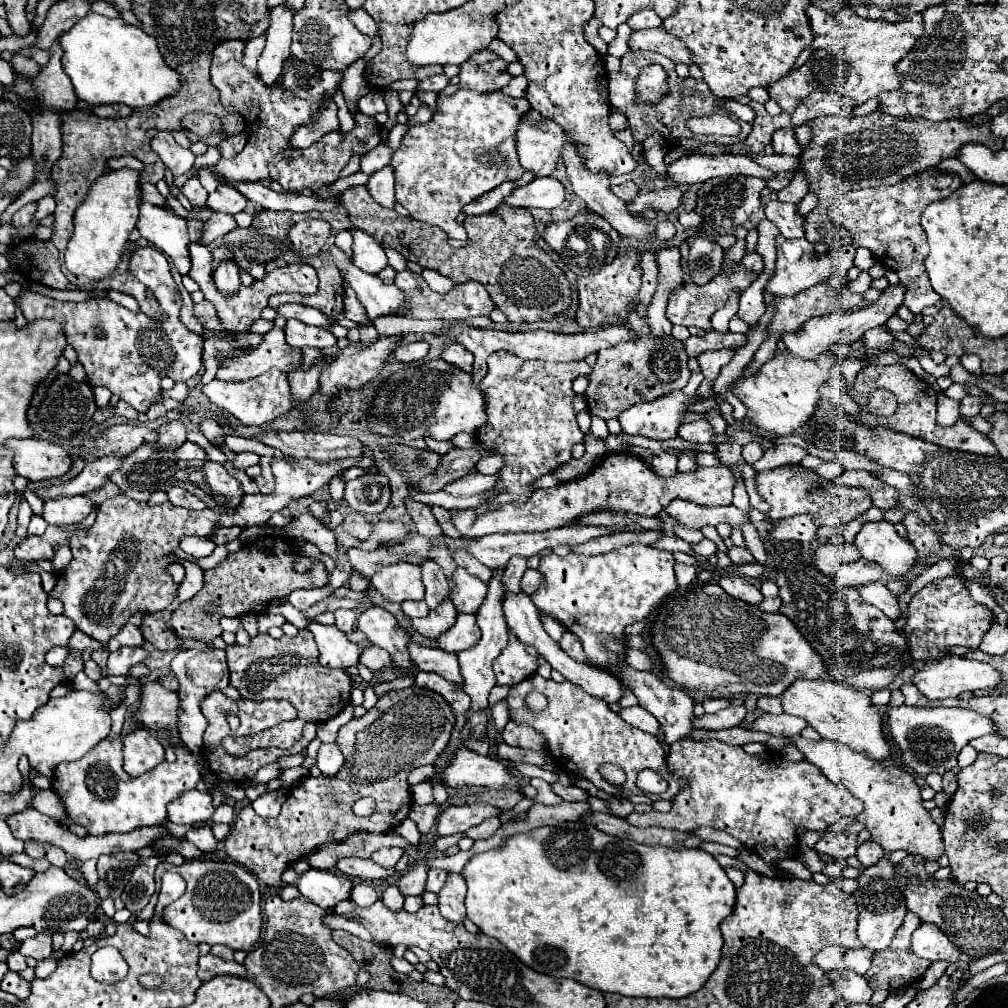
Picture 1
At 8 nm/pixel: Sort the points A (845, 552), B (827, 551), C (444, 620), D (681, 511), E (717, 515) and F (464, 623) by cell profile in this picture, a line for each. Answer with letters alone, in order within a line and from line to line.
A B
C
D E
F

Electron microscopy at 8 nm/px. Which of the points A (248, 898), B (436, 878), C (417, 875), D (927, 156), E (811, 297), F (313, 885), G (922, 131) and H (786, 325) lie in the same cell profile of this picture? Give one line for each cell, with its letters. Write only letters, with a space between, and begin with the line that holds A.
A
B
C
D G
E H
F

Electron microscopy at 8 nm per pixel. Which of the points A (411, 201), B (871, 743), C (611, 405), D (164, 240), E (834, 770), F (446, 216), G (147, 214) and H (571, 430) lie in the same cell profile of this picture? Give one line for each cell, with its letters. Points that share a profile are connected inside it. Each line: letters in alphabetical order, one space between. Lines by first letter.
A F
B
C
D G
E
H

